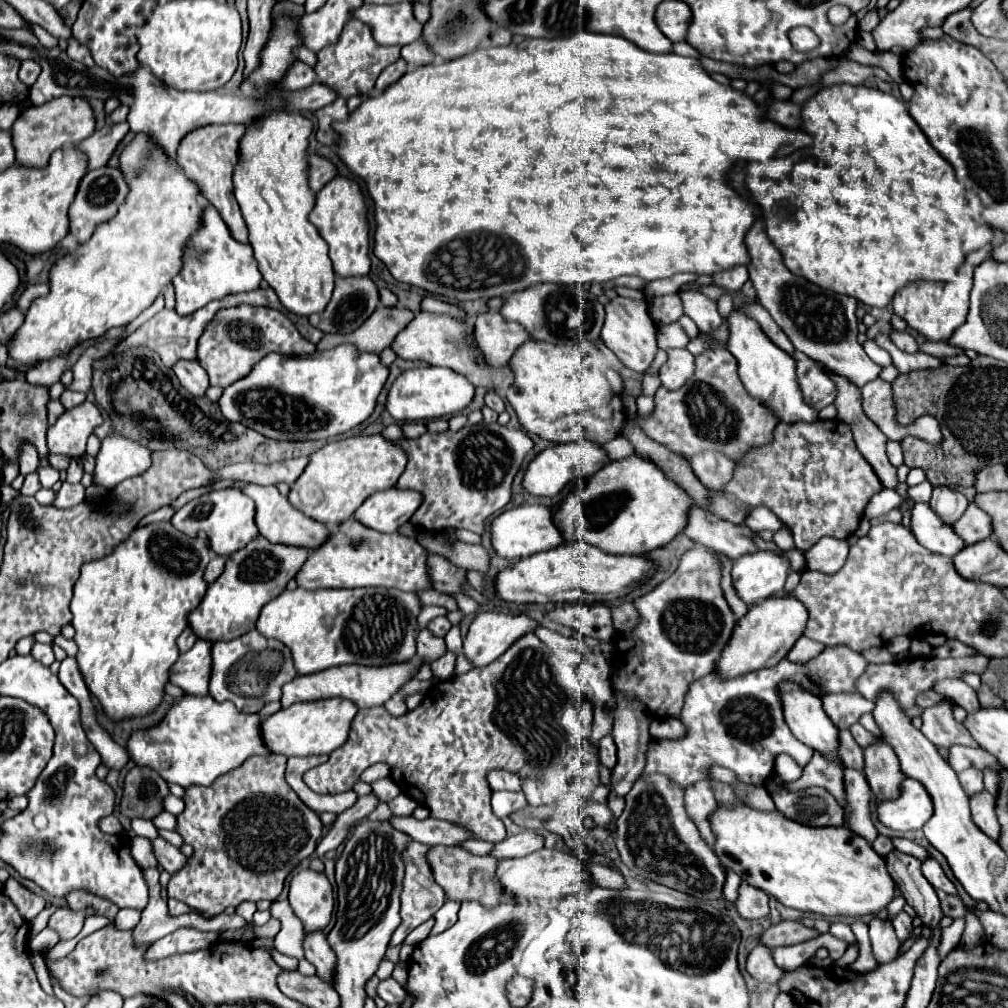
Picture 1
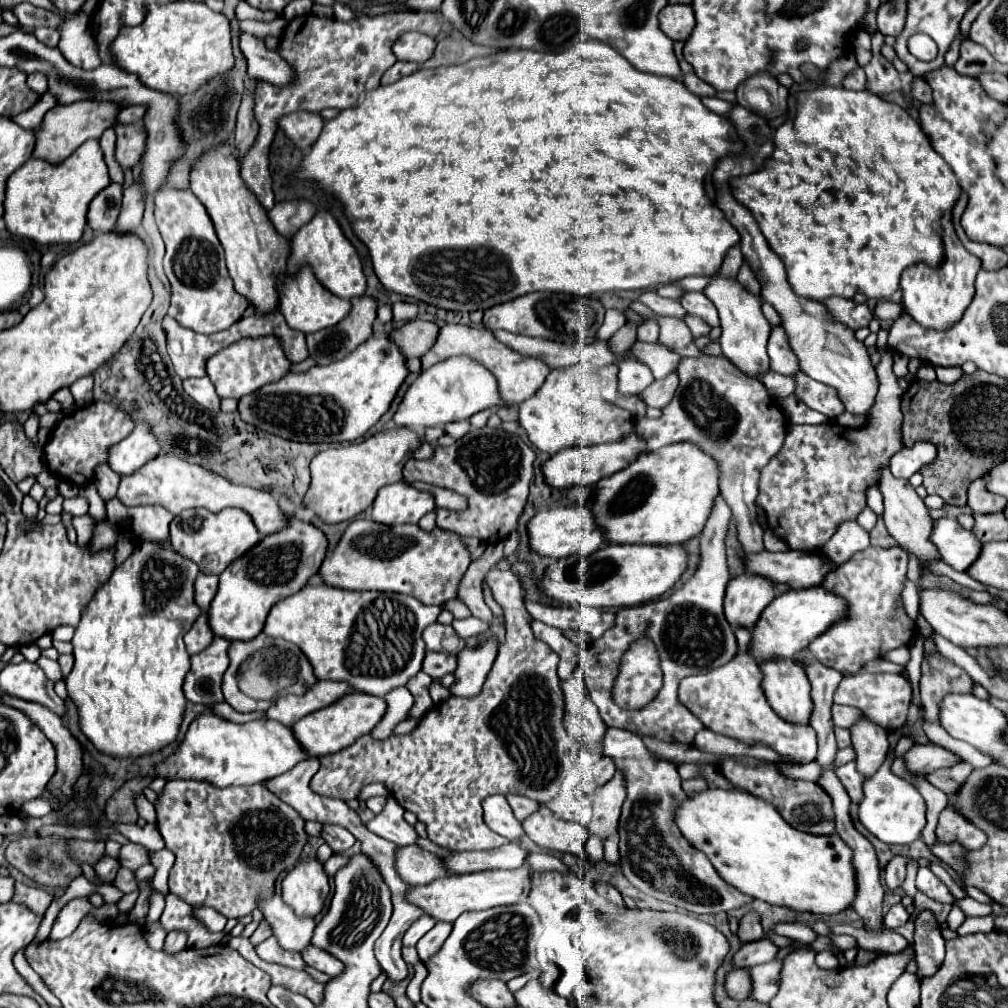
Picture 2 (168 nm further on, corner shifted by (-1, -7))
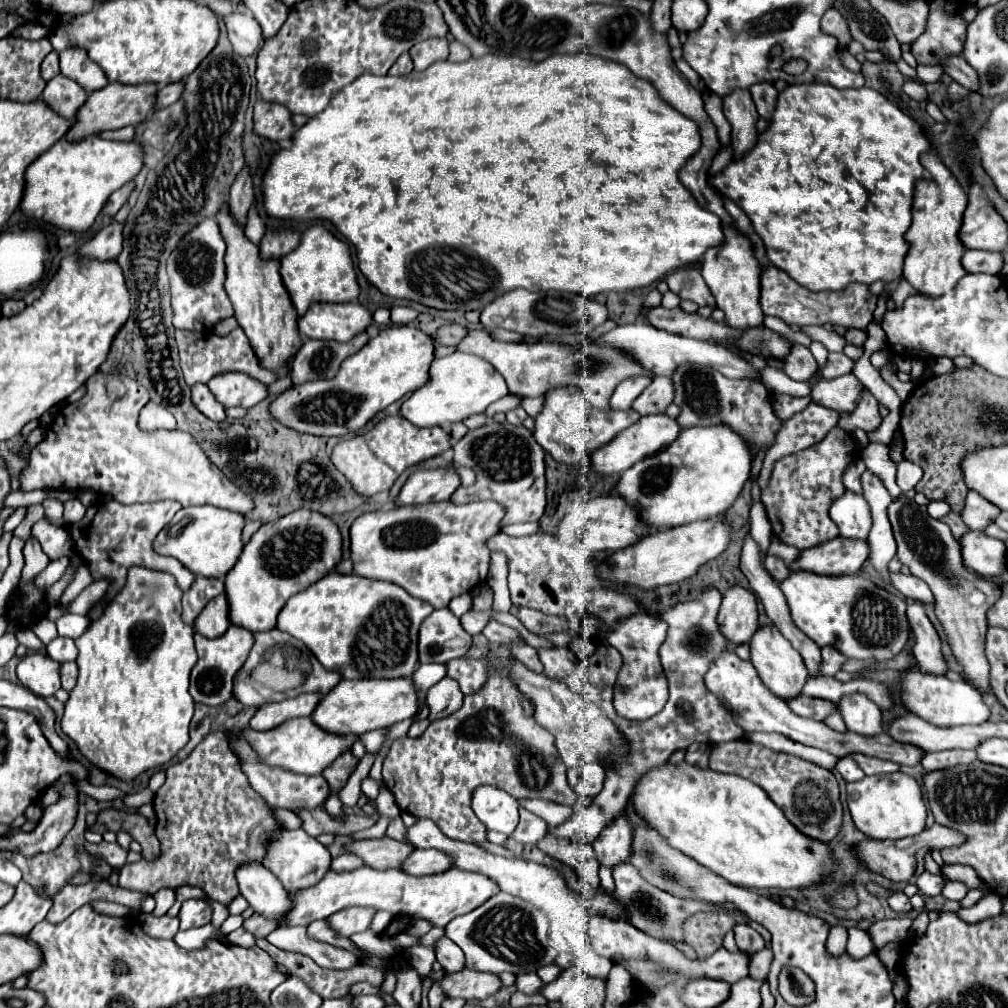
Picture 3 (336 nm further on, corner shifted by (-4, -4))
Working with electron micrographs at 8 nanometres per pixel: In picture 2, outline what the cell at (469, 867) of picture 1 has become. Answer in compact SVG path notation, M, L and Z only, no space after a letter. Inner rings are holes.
M406 845L396 849L394 869L400 875L400 879L410 885L426 885L436 877L448 877L448 873L440 869L438 857L416 845Z

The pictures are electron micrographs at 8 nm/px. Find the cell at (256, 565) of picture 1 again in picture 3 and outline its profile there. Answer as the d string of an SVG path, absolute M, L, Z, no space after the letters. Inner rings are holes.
M295 510L275 522L265 524L243 548L237 564L225 576L225 596L229 604L229 622L245 630L273 630L277 614L285 602L323 578L341 560L341 534L337 524L313 510Z

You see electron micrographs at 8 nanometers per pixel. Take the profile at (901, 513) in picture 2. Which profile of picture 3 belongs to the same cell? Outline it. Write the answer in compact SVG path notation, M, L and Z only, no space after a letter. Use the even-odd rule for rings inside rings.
M901 496L889 504L889 522L897 540L897 558L905 564L913 576L927 582L935 596L935 614L941 620L953 656L965 668L965 680L977 688L989 686L989 664L983 654L985 632L987 632L987 610L999 600L1001 586L985 580L983 576L969 572L961 562L961 546L953 538L949 526L929 516L927 506L919 506L913 498Z

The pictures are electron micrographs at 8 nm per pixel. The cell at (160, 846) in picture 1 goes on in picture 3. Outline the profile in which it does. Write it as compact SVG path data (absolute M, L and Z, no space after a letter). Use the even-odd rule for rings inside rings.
M87 842L85 848L87 848L89 854L97 854L97 856L105 858L113 868L121 868L121 866L125 864L125 860L127 860L127 854L129 854L129 852L127 852L125 848L121 848L117 842L113 842L113 844L109 844L109 842L101 842L99 846Z

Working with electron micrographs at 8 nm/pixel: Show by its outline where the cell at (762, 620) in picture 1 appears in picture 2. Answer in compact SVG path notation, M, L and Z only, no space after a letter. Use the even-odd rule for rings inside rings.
M822 585L806 587L806 589L790 589L778 595L768 605L768 609L762 611L756 627L752 629L750 653L758 663L774 657L790 659L800 649L806 649L812 639L826 633L826 629L830 629L844 617L848 617L848 603L842 597L824 589Z

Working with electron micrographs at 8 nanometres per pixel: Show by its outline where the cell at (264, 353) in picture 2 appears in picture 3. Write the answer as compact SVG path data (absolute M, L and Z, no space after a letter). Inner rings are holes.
M237 372L217 374L215 378L211 378L207 386L225 408L229 406L251 408L269 396L269 386L263 386L263 382L259 382L257 378L249 378L249 374Z

